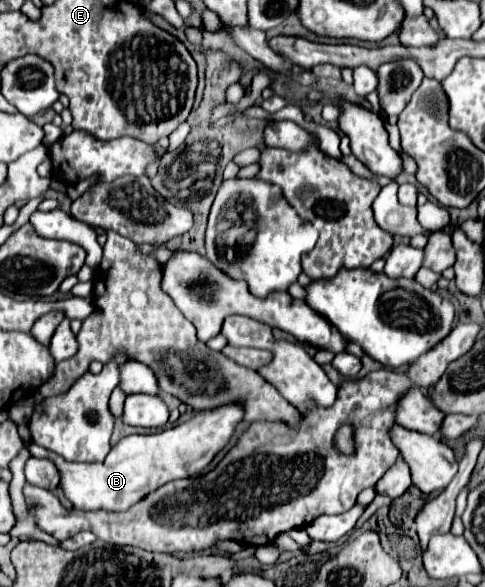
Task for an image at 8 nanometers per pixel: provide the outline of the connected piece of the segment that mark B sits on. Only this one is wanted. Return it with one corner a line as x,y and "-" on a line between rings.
228,404
216,410
198,412
192,420
176,424
174,428
166,428
154,434
130,434
122,438
102,462
92,464
76,464
66,462
58,454
44,450
38,444
30,444
32,456
50,458
60,470
60,484
66,492
66,498
74,508
80,510
128,510
132,504
142,500
146,494
164,486
170,480
190,478
202,472
210,460
216,456
220,448
224,448
234,432
234,426
242,420
242,408
236,404

